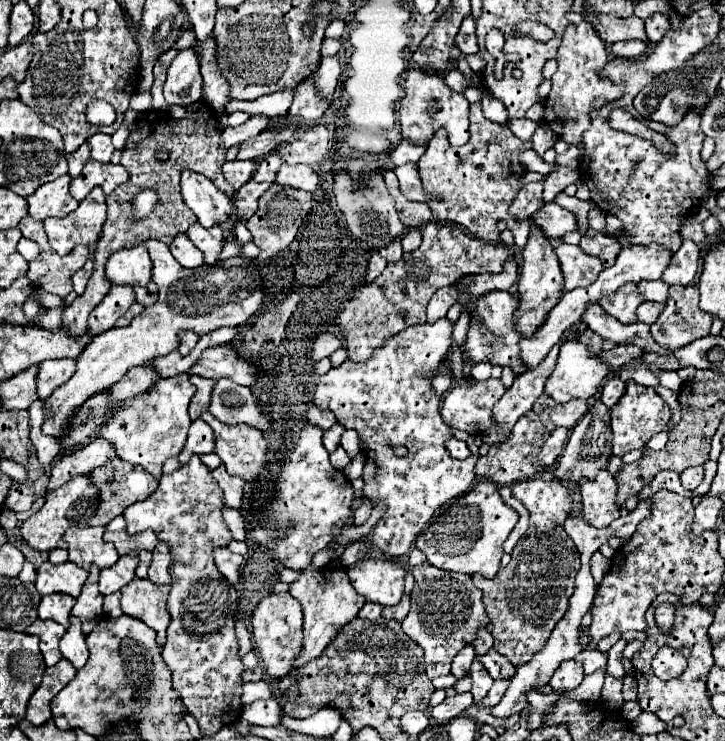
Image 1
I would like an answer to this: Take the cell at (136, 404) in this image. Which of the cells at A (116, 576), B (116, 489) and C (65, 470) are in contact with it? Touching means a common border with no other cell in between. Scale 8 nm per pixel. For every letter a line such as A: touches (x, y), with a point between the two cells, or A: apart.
A: apart
B: touches (140, 465)
C: touches (110, 442)

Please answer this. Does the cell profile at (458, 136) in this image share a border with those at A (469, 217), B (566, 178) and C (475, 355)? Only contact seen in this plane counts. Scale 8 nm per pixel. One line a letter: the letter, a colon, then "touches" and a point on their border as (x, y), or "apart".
A: touches (446, 133)
B: apart
C: apart

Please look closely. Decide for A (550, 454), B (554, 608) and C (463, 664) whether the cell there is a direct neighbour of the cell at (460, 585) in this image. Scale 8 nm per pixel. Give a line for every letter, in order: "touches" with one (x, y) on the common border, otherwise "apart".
A: apart
B: touches (482, 597)
C: touches (455, 655)

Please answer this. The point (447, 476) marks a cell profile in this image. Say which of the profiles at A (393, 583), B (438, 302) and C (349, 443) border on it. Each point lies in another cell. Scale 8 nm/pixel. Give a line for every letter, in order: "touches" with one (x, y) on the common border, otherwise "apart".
A: touches (389, 558)
B: touches (435, 321)
C: touches (359, 439)

